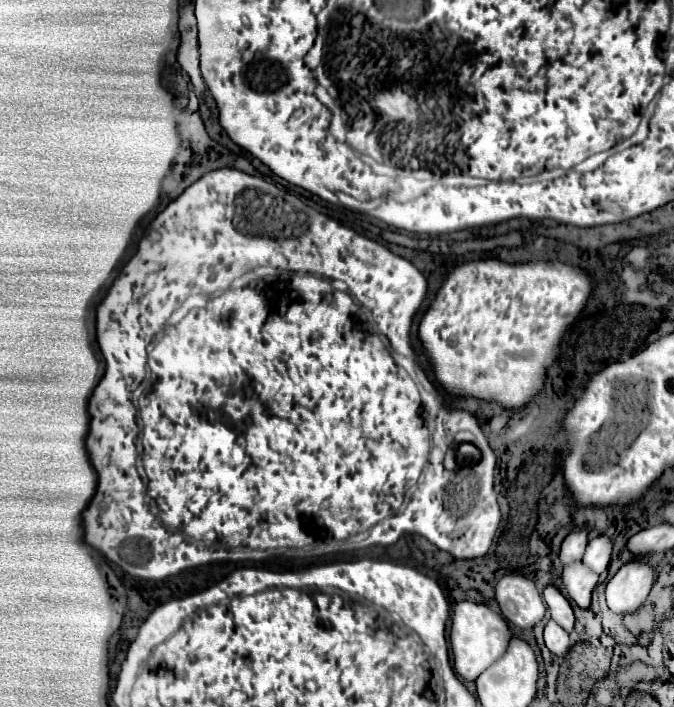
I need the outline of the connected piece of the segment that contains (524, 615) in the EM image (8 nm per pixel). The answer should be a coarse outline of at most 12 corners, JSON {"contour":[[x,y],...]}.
{"contour":[[520,574],[496,584],[504,618],[534,628],[546,614],[536,584]]}

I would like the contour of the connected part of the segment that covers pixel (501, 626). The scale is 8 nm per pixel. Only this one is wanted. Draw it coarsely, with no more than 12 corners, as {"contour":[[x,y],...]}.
{"contour":[[454,604],[454,668],[474,682],[508,648],[508,622],[488,606]]}

